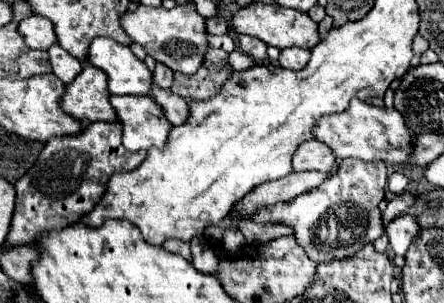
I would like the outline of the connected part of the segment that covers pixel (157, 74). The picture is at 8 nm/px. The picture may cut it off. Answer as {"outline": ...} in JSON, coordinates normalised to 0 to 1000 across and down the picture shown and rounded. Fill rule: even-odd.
{"outline":[[[360,205],[351,211],[347,224],[347,271],[360,284],[360,290],[383,290],[387,284],[387,231],[378,218],[365,218]]]}

